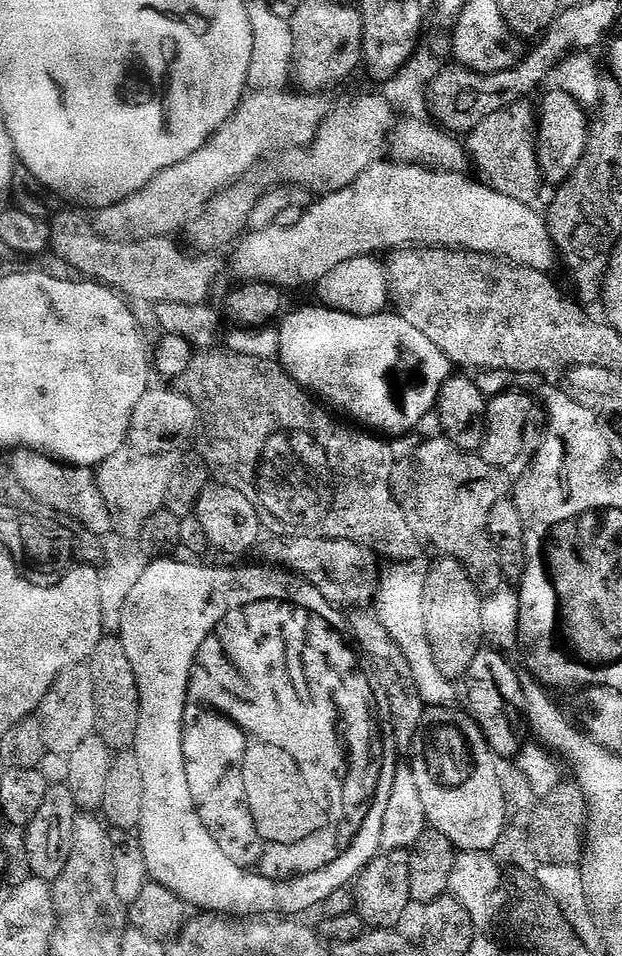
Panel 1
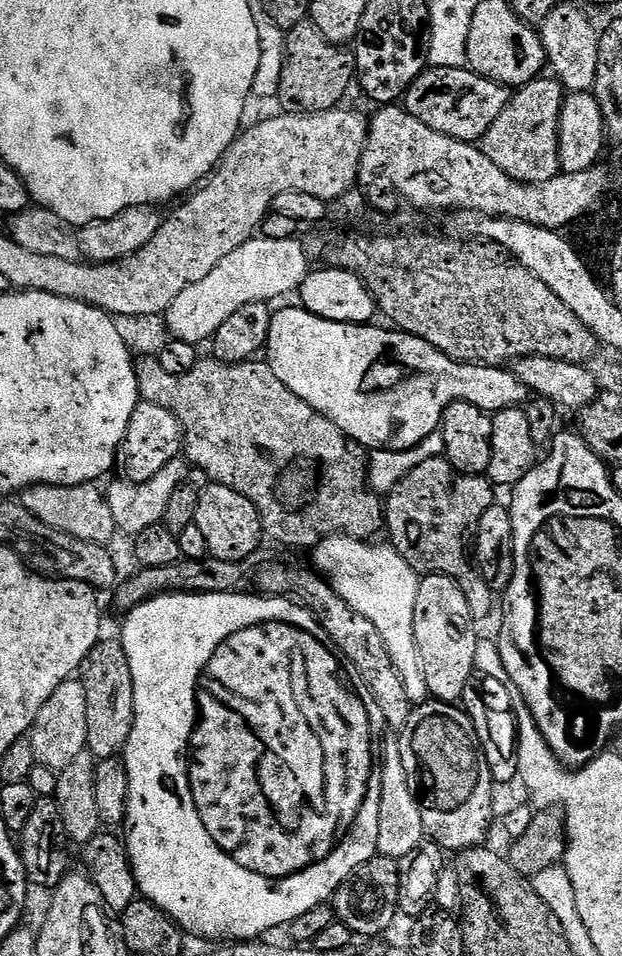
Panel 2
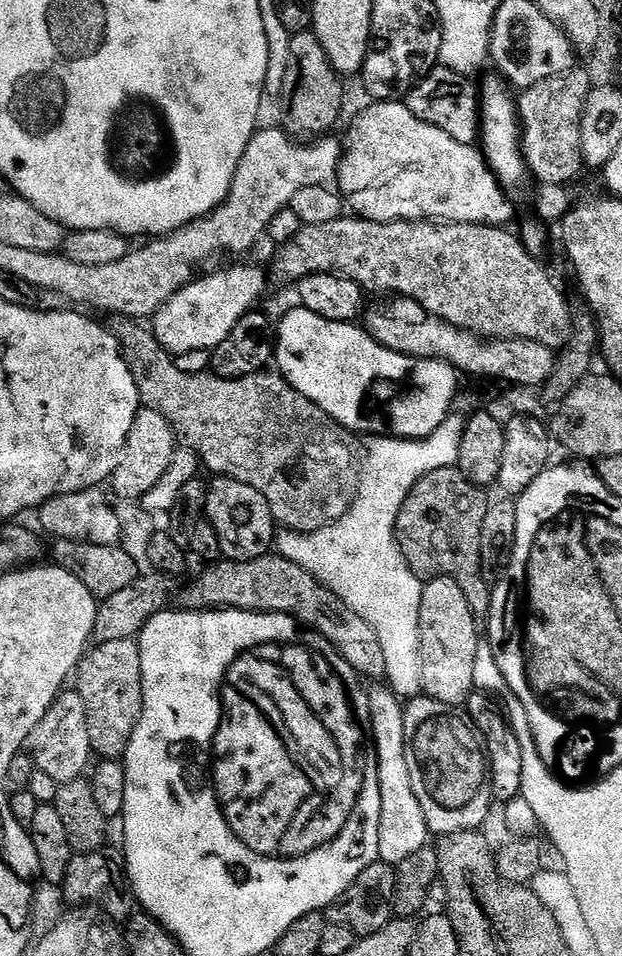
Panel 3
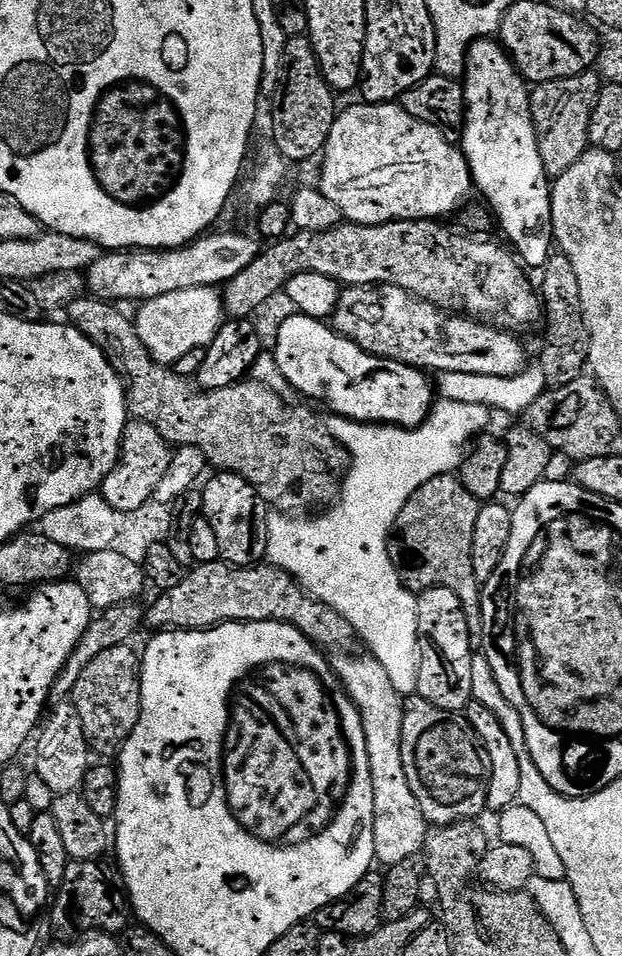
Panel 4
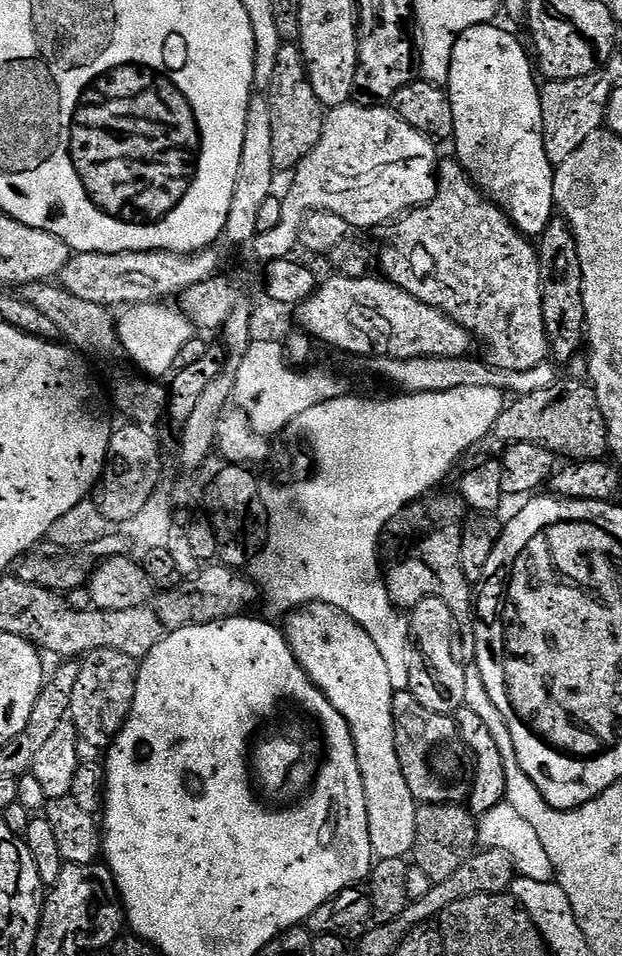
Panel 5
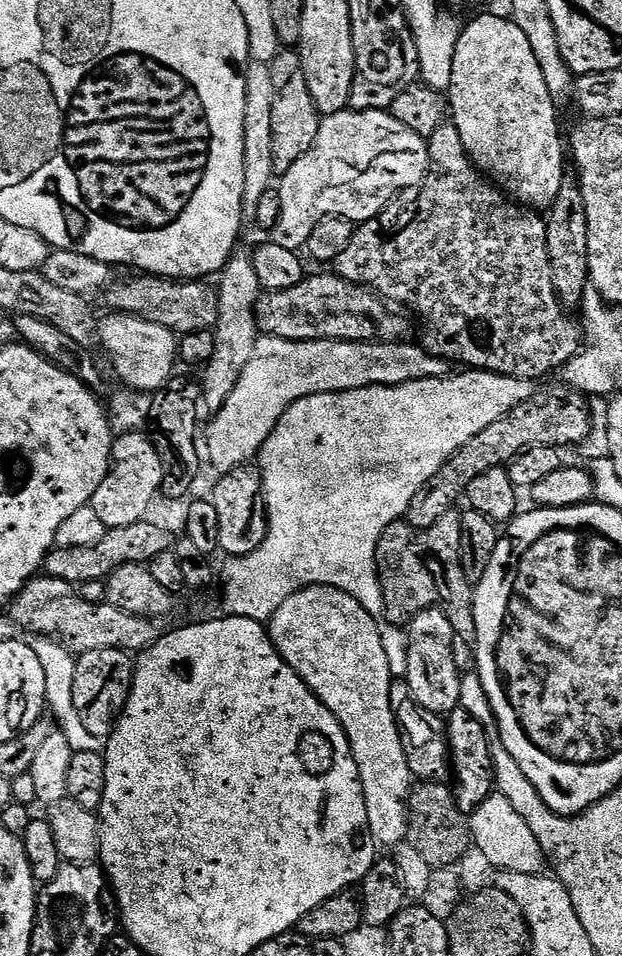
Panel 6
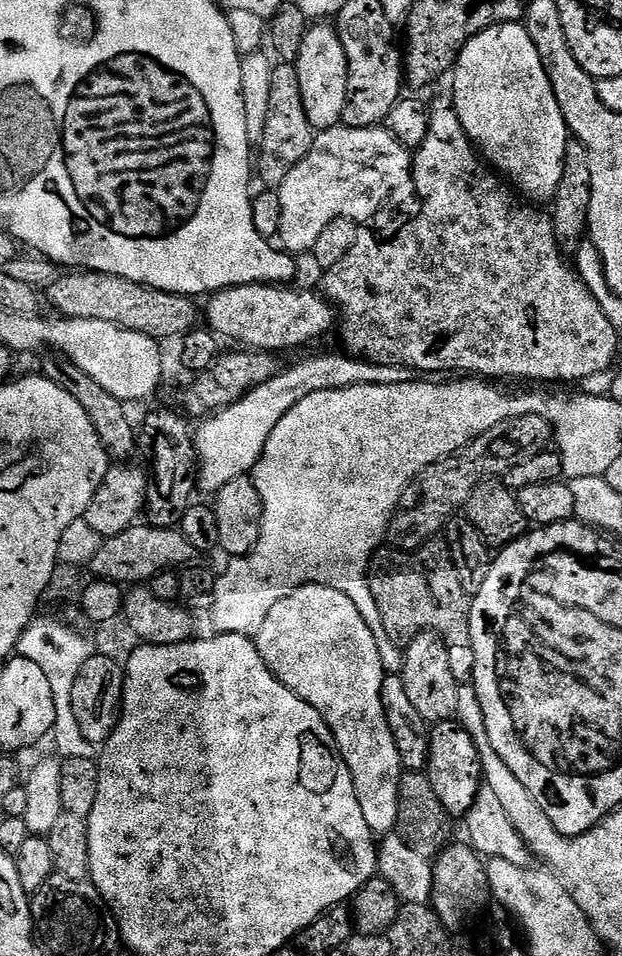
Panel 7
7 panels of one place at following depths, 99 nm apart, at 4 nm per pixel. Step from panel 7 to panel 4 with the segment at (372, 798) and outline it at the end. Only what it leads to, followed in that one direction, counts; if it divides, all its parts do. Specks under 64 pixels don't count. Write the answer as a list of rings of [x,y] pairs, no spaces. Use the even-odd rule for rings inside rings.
[[[340,654],[336,660],[336,672],[340,675],[339,683],[351,700],[356,704],[357,710],[362,718],[362,726],[366,734],[366,750],[370,754],[370,774],[374,778],[374,850],[376,851],[376,859],[384,866],[391,866],[402,862],[402,858],[410,858],[411,856],[421,855],[424,847],[424,841],[430,831],[429,825],[426,823],[422,810],[418,806],[418,798],[414,798],[414,790],[410,790],[410,782],[406,782],[406,766],[402,766],[402,714],[404,713],[404,700],[398,694],[398,690],[394,690],[394,686],[390,683],[390,674],[386,674],[386,670],[382,670],[382,662],[378,662],[370,654],[364,656],[348,656],[352,654]]]

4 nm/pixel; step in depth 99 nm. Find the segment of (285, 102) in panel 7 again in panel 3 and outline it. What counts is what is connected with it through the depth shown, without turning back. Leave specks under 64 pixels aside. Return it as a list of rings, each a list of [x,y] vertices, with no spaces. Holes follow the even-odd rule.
[[[305,30],[292,34],[289,42],[289,66],[286,70],[283,91],[283,95],[286,99],[288,98],[289,125],[287,124],[287,127],[293,133],[327,133],[340,120],[340,111],[344,108],[345,81],[339,72],[335,72],[332,69],[332,64],[328,60],[326,50],[322,50],[322,46],[318,42],[315,32]]]

